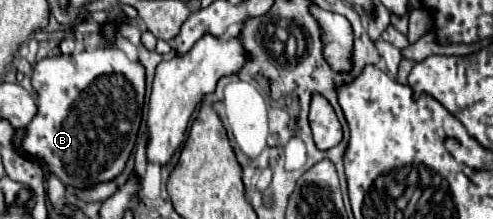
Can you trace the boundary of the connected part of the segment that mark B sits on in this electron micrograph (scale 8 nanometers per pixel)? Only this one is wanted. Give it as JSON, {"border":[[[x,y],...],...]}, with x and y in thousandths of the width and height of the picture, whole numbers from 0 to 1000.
{"border":[[[237,210],[91,265],[71,292],[63,384],[75,411],[79,511],[55,575],[55,621],[43,648],[43,685],[51,703],[87,731],[87,749],[112,785],[132,849],[144,840],[152,858],[181,858],[193,831],[229,822],[249,785],[274,667],[290,511],[294,311],[282,274],[262,274],[258,247]]]}

